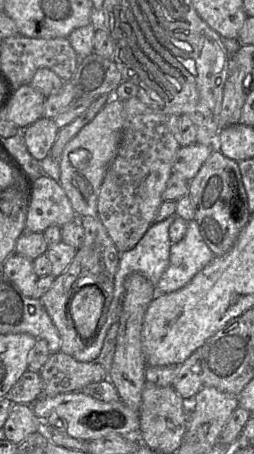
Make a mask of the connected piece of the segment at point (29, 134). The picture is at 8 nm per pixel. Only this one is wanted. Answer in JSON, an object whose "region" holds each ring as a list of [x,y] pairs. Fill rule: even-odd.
{"region":[[[41,117],[22,130],[26,147],[29,153],[38,161],[50,154],[59,128],[51,118]]]}

